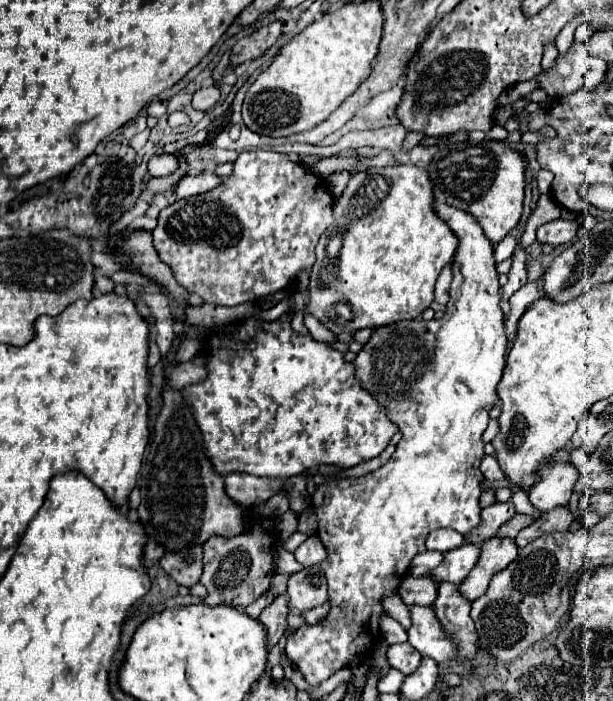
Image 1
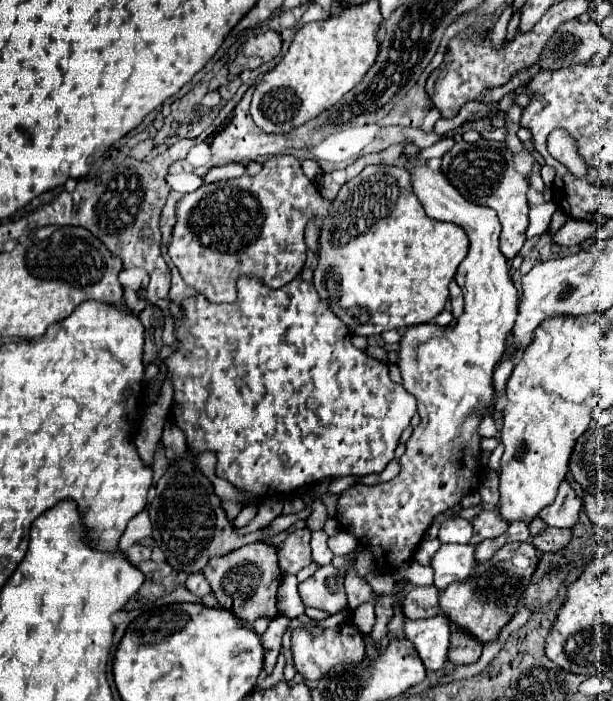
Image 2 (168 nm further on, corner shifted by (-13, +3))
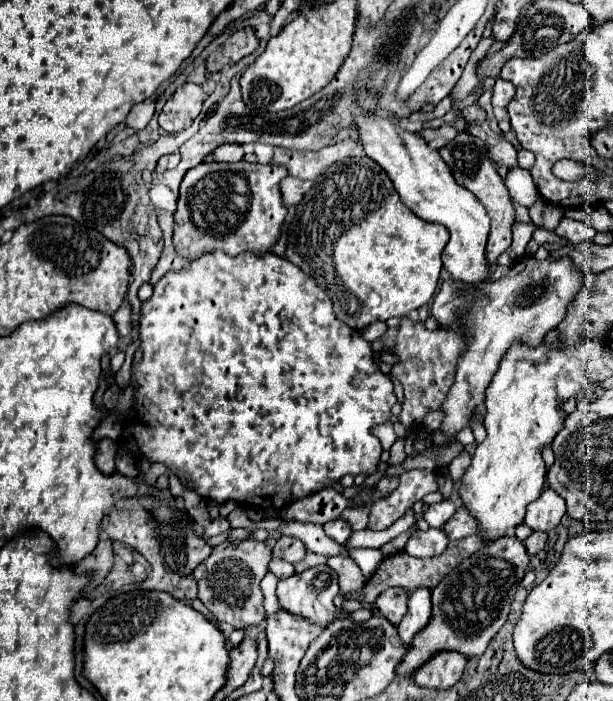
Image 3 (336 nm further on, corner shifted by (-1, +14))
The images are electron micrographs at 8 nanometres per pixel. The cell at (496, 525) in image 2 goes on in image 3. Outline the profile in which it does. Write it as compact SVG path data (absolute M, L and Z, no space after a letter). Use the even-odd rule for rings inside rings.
M460 506L460 508L456 510L456 514L452 516L452 520L448 520L448 524L444 524L442 530L446 532L446 536L448 536L450 540L460 540L460 538L478 534L478 522L476 522L476 518L468 512L466 506Z

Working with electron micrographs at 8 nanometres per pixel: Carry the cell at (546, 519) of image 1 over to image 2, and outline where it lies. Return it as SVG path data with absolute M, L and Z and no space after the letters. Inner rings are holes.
M546 527L540 535L532 537L532 545L540 551L540 553L552 553L552 551L560 551L568 545L572 533L570 529L552 529Z

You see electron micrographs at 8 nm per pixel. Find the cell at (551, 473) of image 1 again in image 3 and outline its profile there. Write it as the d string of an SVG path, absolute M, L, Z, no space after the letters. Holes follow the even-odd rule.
M546 488L540 494L538 500L528 504L524 522L532 530L546 530L546 532L550 532L552 528L558 526L558 522L560 522L560 518L564 514L566 514L566 502L552 488Z

